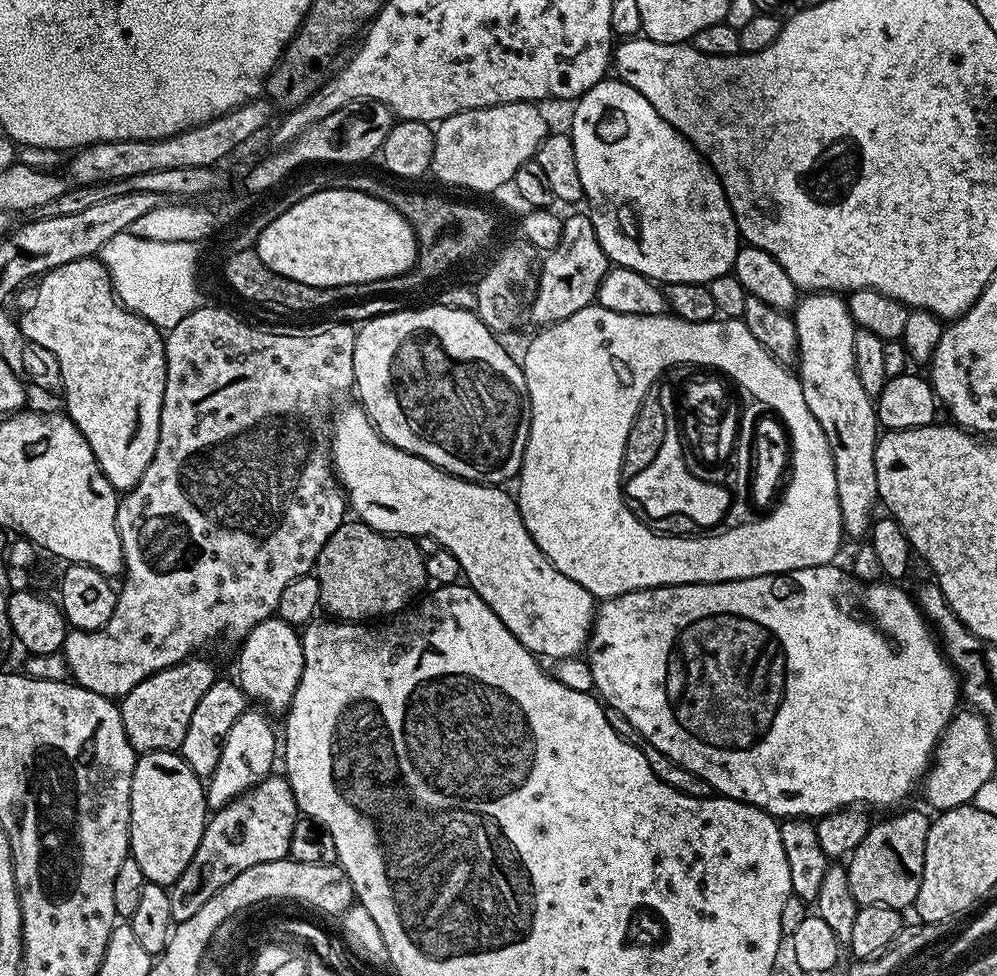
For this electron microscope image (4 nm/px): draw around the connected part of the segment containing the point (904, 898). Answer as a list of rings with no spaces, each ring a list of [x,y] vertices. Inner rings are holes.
[[[897,811],[895,814],[892,814],[892,815],[897,814],[897,816],[892,816],[889,818],[889,820],[880,820],[877,822],[877,824],[875,821],[875,823],[873,823],[871,827],[869,827],[868,833],[866,834],[866,838],[862,838],[862,842],[858,842],[858,846],[856,847],[856,849],[852,851],[852,855],[847,857],[846,867],[848,870],[848,877],[850,878],[850,894],[854,897],[854,899],[856,899],[857,905],[863,906],[865,904],[881,904],[882,906],[890,906],[891,908],[907,910],[907,908],[911,909],[913,905],[915,905],[916,903],[916,899],[918,898],[918,890],[922,886],[922,870],[924,869],[924,855],[926,854],[926,834],[928,833],[928,825],[930,823],[930,816],[927,816],[927,814],[924,812],[900,812],[900,813],[899,812],[900,811]]]

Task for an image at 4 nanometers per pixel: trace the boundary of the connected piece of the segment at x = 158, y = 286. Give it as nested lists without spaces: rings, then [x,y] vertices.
[[[127,230],[112,236],[98,256],[108,271],[113,292],[120,304],[146,318],[157,328],[167,330],[203,305],[204,300],[196,289],[198,248],[195,241],[160,242],[142,239]]]

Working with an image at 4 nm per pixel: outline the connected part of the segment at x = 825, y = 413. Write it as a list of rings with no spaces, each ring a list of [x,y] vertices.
[[[834,292],[801,295],[791,317],[798,330],[798,375],[802,398],[806,398],[810,414],[818,418],[818,426],[822,426],[822,434],[826,434],[826,442],[830,442],[830,454],[834,458],[834,482],[838,482],[838,510],[842,510],[842,530],[849,541],[860,542],[869,535],[874,519],[871,512],[878,508],[878,470],[874,466],[878,421],[873,397],[862,390],[862,382],[858,382],[858,370],[854,370],[857,327],[848,309],[847,299]]]

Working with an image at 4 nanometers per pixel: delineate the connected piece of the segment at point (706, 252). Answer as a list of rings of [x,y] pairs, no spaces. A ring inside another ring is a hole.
[[[605,78],[597,82],[585,95],[575,101],[572,112],[572,128],[570,135],[574,146],[574,158],[578,162],[578,178],[582,178],[582,190],[584,200],[588,204],[586,214],[592,220],[594,234],[598,234],[598,242],[602,250],[607,254],[613,265],[621,268],[629,268],[638,274],[647,276],[653,282],[661,285],[677,284],[678,282],[694,282],[695,284],[709,284],[714,278],[726,276],[732,272],[732,263],[736,260],[738,250],[742,247],[742,237],[739,228],[736,227],[736,215],[728,201],[728,195],[724,192],[720,180],[712,171],[711,164],[701,156],[700,151],[688,141],[634,86],[619,78]]]

